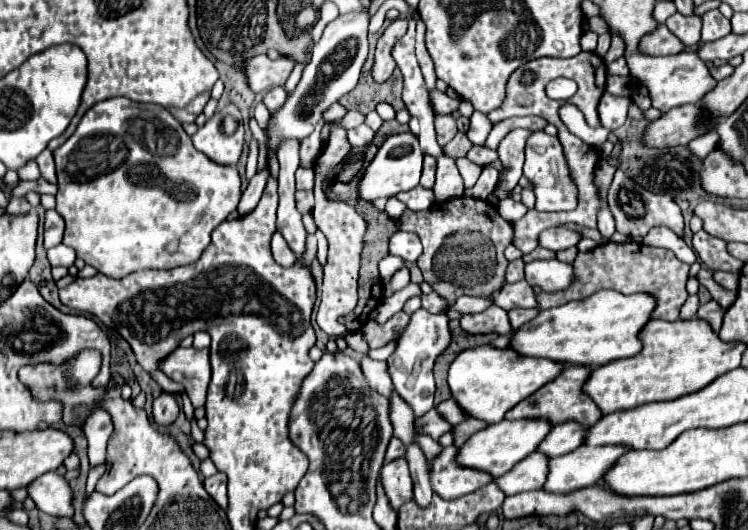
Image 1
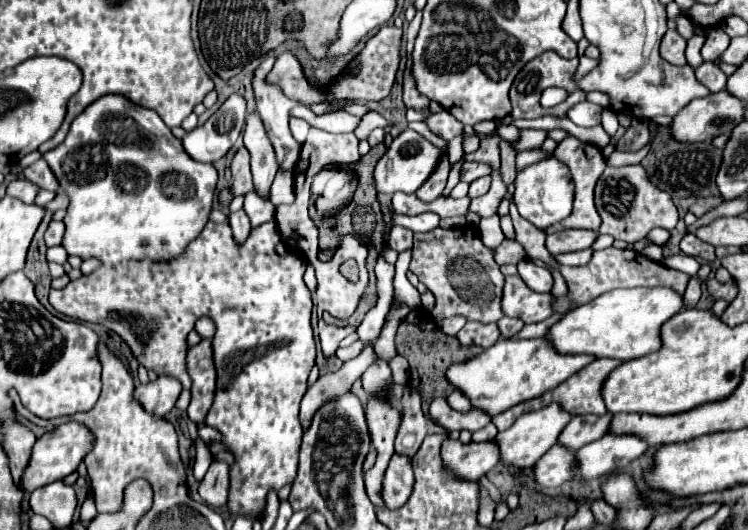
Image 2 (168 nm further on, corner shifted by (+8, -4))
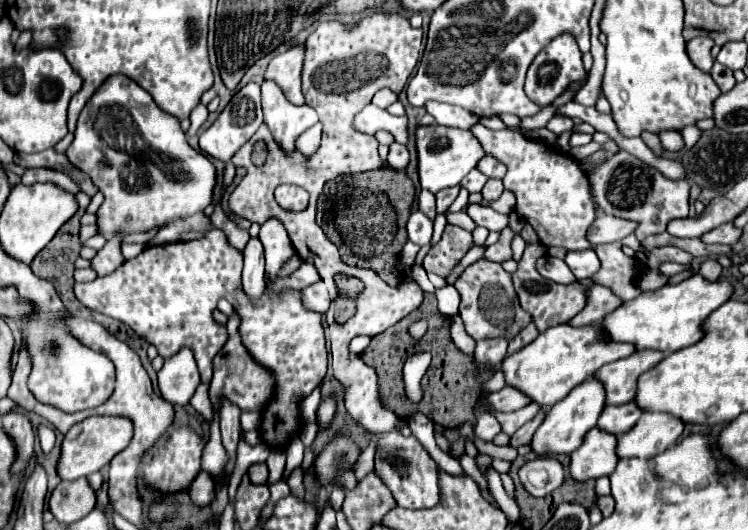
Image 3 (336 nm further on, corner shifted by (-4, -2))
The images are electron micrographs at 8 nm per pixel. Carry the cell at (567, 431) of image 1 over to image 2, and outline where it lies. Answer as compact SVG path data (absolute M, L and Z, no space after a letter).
M606 413L602 417L598 415L574 415L568 427L560 433L558 443L564 443L564 447L572 447L572 451L578 451L580 447L604 437L610 429L612 413Z

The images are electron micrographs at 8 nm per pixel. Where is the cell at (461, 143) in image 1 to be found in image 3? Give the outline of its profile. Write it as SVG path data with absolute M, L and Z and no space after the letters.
M446 187L446 189L436 193L436 209L438 209L438 213L446 213L448 211L448 207L458 197L458 189L460 187Z

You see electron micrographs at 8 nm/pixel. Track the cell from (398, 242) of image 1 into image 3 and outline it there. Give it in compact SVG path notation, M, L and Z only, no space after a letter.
M414 211L406 223L408 239L416 245L428 245L432 237L432 219L428 219L424 213Z

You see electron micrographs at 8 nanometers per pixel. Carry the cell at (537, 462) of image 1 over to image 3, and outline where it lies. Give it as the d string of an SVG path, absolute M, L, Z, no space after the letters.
M590 429L584 445L570 453L570 475L574 481L588 481L610 475L616 469L616 437L600 429Z

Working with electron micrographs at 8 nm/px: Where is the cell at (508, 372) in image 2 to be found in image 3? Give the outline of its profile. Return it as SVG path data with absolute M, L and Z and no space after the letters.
M556 325L540 333L524 349L512 355L506 355L504 361L500 363L500 369L504 373L506 385L520 389L532 401L544 407L550 407L562 397L566 397L576 385L592 377L600 369L600 365L628 357L632 351L634 351L634 345L610 341L604 333L600 333L600 329L596 331L596 327L592 325L578 327L578 329L570 325Z

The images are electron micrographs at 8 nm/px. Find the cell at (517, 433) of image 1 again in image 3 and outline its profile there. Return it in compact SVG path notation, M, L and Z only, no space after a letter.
M584 381L580 383L576 389L572 389L572 393L568 393L568 397L564 397L562 401L558 401L556 405L552 405L546 411L546 417L540 425L540 429L536 429L530 447L536 455L556 455L556 453L572 453L576 447L580 447L582 437L586 435L586 431L590 431L600 413L604 409L604 389L598 381Z

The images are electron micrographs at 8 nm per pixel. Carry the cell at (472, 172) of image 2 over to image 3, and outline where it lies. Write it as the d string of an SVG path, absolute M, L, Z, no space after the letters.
M472 169L472 173L468 173L468 175L462 179L462 185L472 193L472 191L480 191L486 181L488 181L488 179L484 177L484 173L480 173L478 169Z

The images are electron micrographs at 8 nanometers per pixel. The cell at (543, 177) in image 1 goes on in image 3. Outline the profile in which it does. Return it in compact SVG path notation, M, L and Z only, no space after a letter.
M476 123L470 131L492 157L508 167L508 173L504 175L504 187L514 191L516 211L536 229L542 245L556 245L574 251L590 247L586 241L586 231L592 225L596 211L588 193L586 175L578 161L558 151L544 153L540 151L542 145L538 145L534 139L520 137L514 131L490 131L480 123Z

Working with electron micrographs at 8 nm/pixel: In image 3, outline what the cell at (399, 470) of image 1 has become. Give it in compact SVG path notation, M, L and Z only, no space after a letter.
M398 431L382 433L376 453L376 473L382 477L386 487L392 491L398 507L424 509L434 507L440 499L438 495L438 465L418 443L416 437L404 437Z

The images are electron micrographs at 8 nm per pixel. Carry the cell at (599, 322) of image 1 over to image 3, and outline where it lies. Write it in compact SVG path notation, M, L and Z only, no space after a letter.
M696 273L678 285L664 285L632 301L624 301L602 321L598 321L596 327L600 327L608 339L618 343L632 343L638 351L656 349L670 355L682 347L700 341L702 321L708 317L708 313L712 313L722 303L726 303L730 295L732 295L732 285L726 279L718 279L710 283Z

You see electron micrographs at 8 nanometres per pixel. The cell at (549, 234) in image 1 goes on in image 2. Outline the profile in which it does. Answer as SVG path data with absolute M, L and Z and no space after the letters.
M564 229L558 233L552 233L546 237L546 247L552 255L558 253L568 253L568 251L582 251L592 247L596 241L598 233L596 231L586 231L586 229Z

